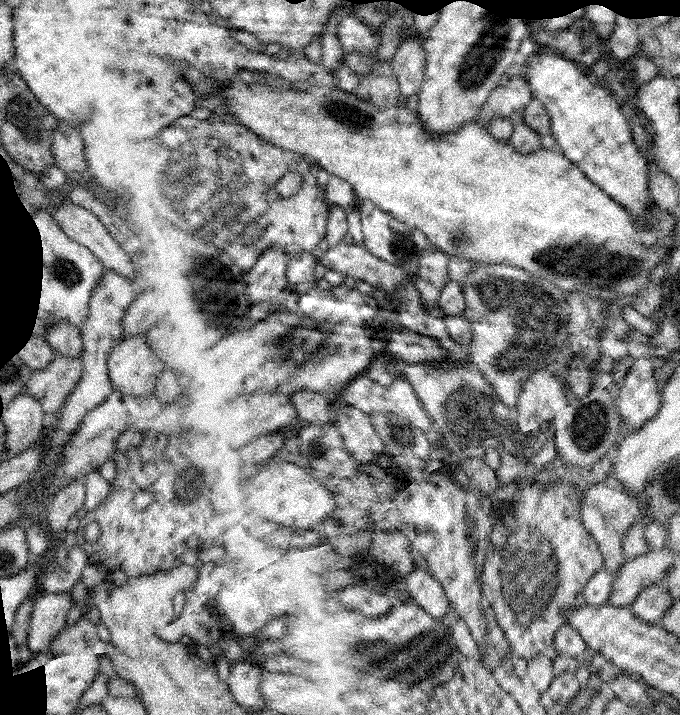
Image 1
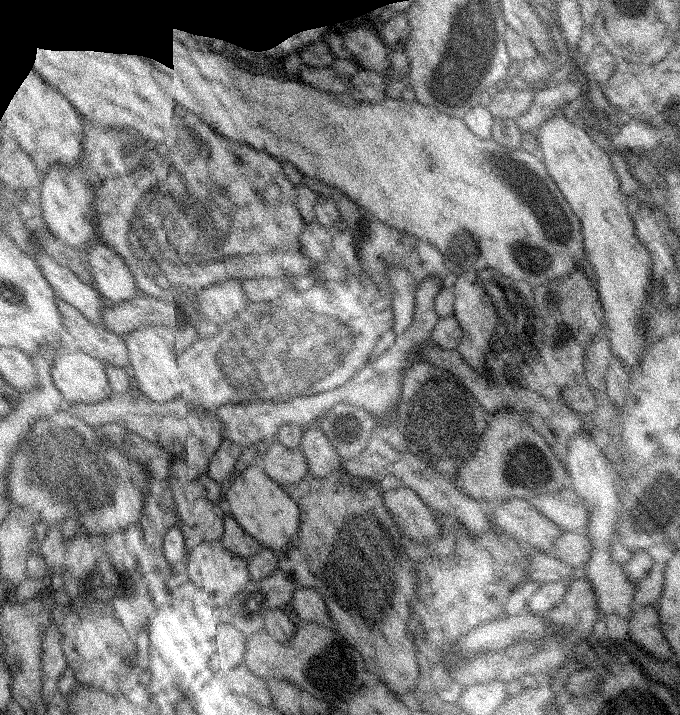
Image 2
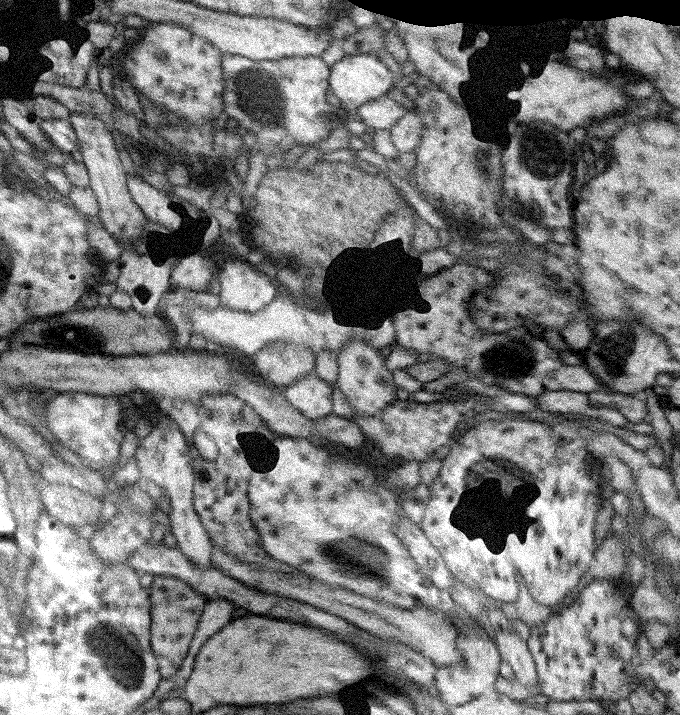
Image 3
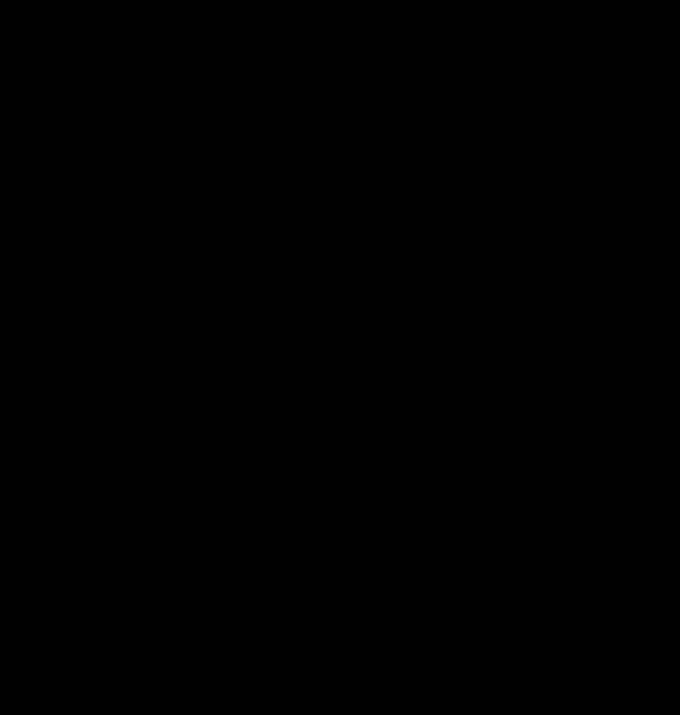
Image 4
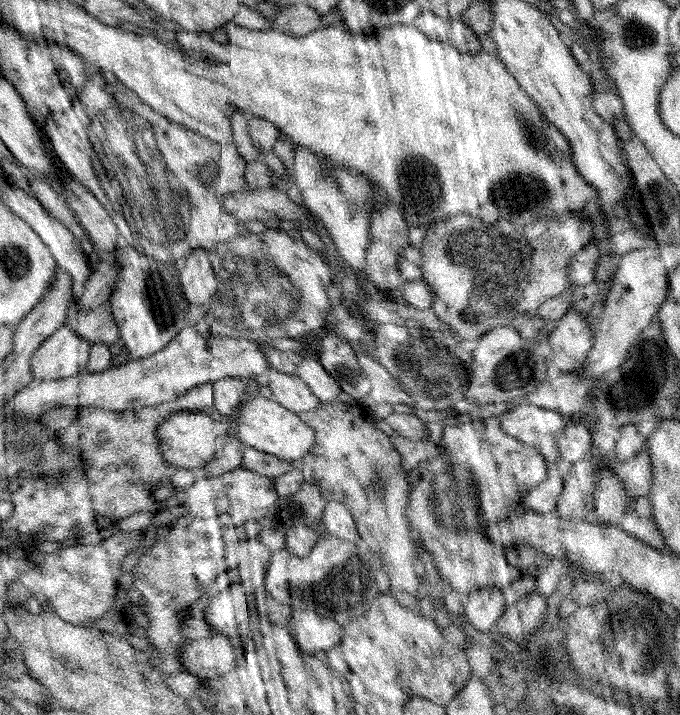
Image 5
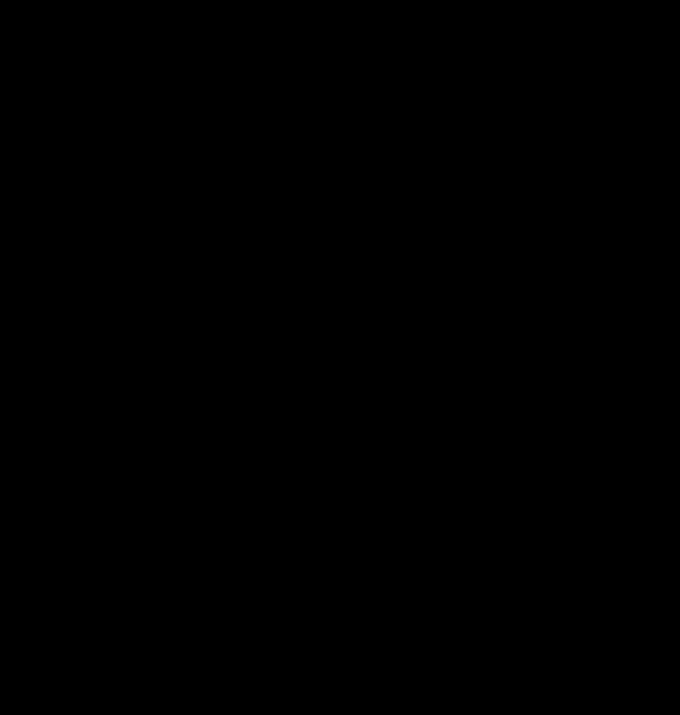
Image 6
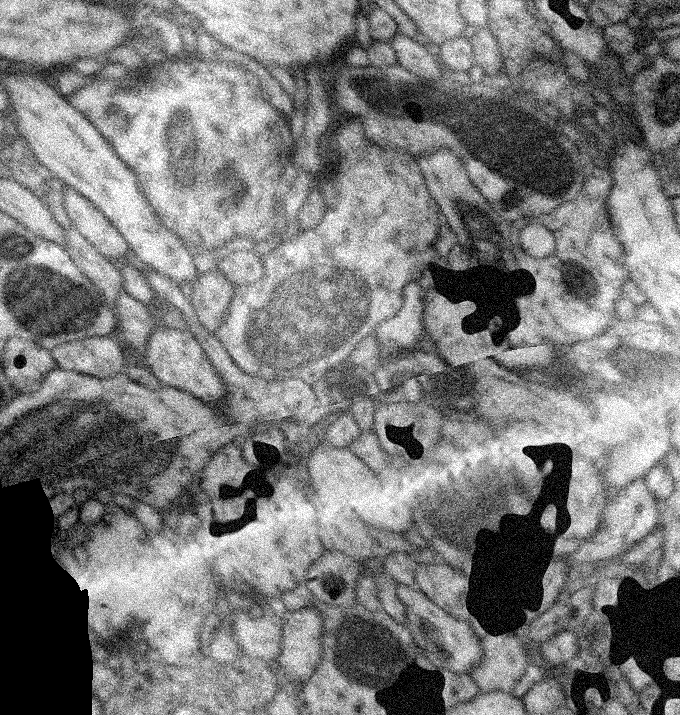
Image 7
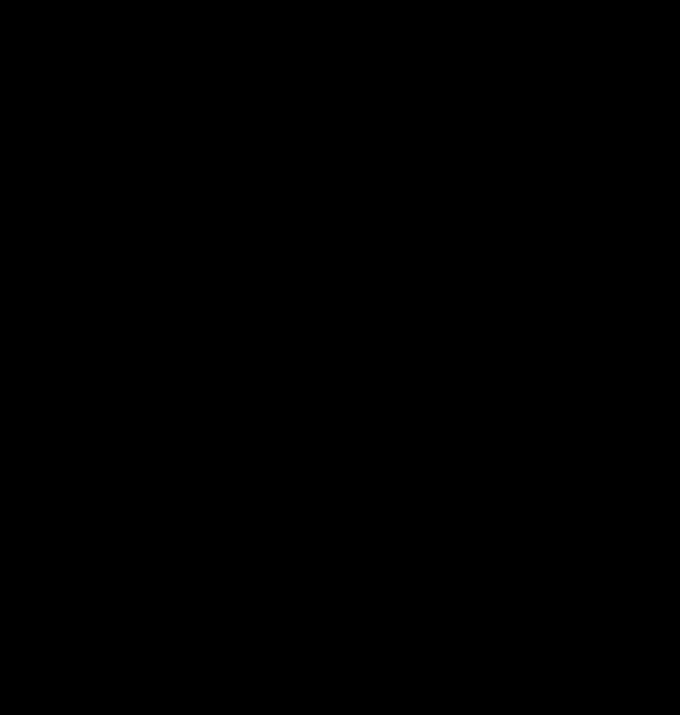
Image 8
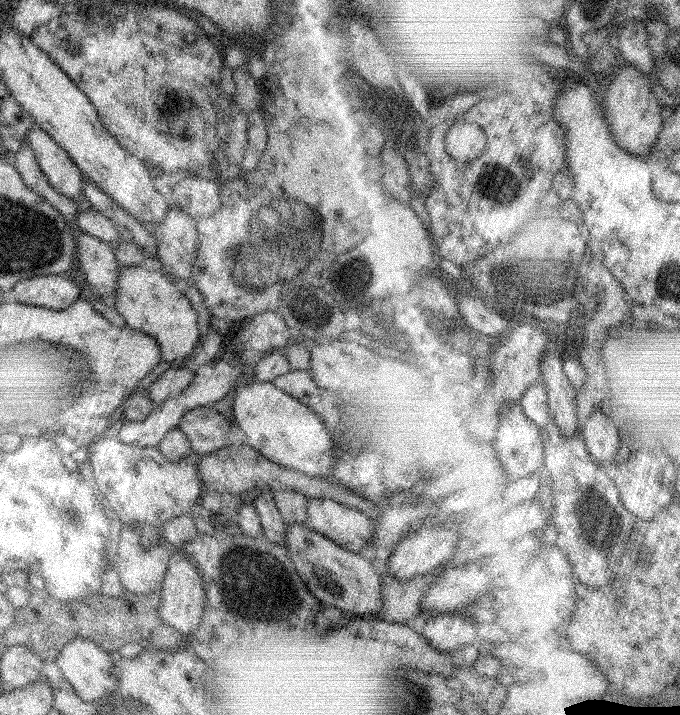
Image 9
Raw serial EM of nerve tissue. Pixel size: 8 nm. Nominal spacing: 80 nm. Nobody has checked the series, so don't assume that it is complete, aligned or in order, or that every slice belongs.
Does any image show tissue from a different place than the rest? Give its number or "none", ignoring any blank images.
3

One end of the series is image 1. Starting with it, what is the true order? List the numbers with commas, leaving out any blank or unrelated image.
1, 5, 2, 7, 9

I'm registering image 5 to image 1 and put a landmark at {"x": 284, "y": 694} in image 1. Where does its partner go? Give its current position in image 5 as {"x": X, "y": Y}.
{"x": 220, "y": 662}

